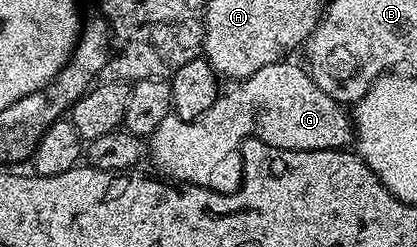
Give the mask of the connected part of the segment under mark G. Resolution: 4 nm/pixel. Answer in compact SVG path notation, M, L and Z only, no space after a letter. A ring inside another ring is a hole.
M278 61L263 65L251 77L238 82L229 92L218 94L212 107L208 107L197 119L181 119L170 113L159 121L159 129L148 136L147 151L153 155L153 163L170 180L180 181L194 187L208 187L221 195L231 195L241 188L243 182L242 147L246 139L261 139L267 145L292 151L336 151L345 149L354 142L355 123L344 106L336 103L319 85L315 85L312 74L300 62Z

